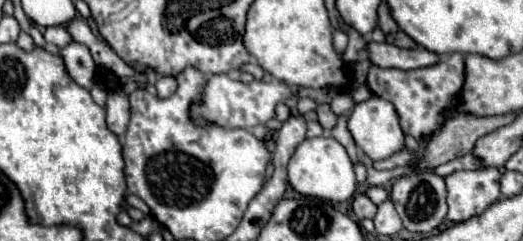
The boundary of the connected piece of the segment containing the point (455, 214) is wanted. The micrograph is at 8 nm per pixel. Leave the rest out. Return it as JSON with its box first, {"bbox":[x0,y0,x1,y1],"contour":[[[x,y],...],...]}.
{"bbox":[445,167,501,223],"contour":[[[495,167],[457,171],[445,177],[449,205],[447,219],[453,223],[461,223],[475,215],[481,215],[491,203],[501,199],[499,179],[501,173]]]}

